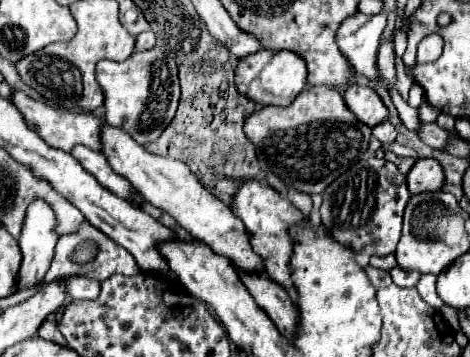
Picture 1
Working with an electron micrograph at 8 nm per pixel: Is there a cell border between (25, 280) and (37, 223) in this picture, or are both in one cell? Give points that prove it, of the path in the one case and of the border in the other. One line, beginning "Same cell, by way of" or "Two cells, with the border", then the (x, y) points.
Same cell, by way of (36, 263)

